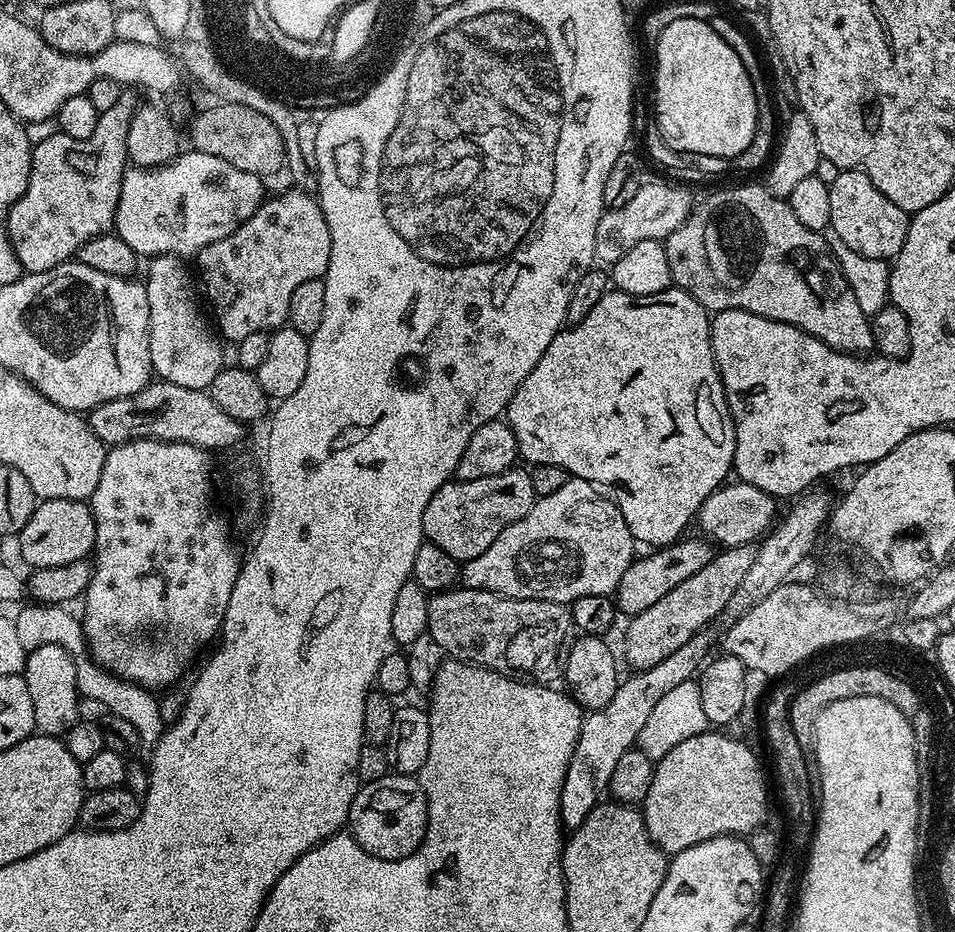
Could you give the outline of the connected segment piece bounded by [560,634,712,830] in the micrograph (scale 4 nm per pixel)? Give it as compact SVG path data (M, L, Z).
M708 634L690 638L686 646L678 646L670 658L662 658L658 666L650 666L643 670L633 671L619 681L614 690L614 698L606 702L604 708L591 709L584 716L584 721L578 734L578 742L574 746L574 754L570 758L570 766L566 770L566 778L562 782L562 798L560 799L560 822L565 829L575 830L586 822L590 810L601 803L602 797L608 792L610 774L614 774L614 766L631 748L637 747L650 713L658 701L674 690L681 682L693 679L701 671L702 665L709 659L708 647L712 640Z

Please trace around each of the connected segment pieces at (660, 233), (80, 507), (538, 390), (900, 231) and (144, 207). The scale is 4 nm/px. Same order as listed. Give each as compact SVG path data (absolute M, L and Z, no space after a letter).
M652 178L645 179L644 184L638 186L634 198L626 202L626 206L607 209L598 218L598 230L594 230L596 260L604 263L604 266L611 266L618 262L618 258L622 258L622 254L626 254L626 250L630 250L630 246L638 242L662 242L670 233L678 230L682 222L686 222L693 207L694 199L692 200L691 194L682 185L667 184L664 180Z
M40 500L34 514L30 514L30 522L26 522L20 531L18 543L21 558L32 570L66 566L66 562L85 559L96 546L96 527L91 507L82 500Z
M675 286L653 296L631 296L625 292L608 291L599 300L598 306L594 306L594 310L590 310L590 314L582 318L582 322L565 326L556 333L554 342L546 346L546 354L542 354L538 366L534 366L534 370L526 374L514 398L510 398L506 419L514 430L520 456L528 459L529 465L562 466L562 470L566 470L569 477L589 480L591 484L604 490L613 488L616 491L615 502L620 508L633 541L640 543L641 540L642 543L649 544L647 547L652 550L664 548L667 544L674 544L681 539L685 535L684 527L691 520L693 523L697 519L702 502L706 502L706 498L710 498L710 494L721 487L733 471L736 427L728 409L728 400L724 396L724 387L720 381L720 371L716 369L716 359L712 353L710 313L697 300L690 298L690 294Z
M859 168L842 170L838 174L838 178L834 178L834 182L828 185L828 189L830 190L830 225L838 232L843 242L850 246L851 250L856 250L858 254L865 255L866 258L887 262L900 253L906 242L909 213L894 206L894 202L890 202L890 198L886 198L886 194L882 194L882 190L878 190L878 186L874 186L874 182L870 182L866 173L861 172Z
M195 150L181 151L171 162L157 168L132 166L122 178L122 194L118 198L114 231L122 238L122 242L126 242L126 246L133 248L141 257L192 258L210 246L210 242L218 242L234 234L242 222L246 222L259 210L266 199L264 184L261 177L246 174L246 170L238 170L222 158L214 158L214 154L202 154Z

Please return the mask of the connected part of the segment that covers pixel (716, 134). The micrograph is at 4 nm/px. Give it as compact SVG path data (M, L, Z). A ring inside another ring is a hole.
M678 18L674 22L670 22L662 30L660 36L655 37L654 44L656 44L656 119L654 119L654 124L664 137L665 142L679 151L694 151L695 153L729 158L742 154L742 150L746 150L746 146L750 146L750 142L756 133L757 115L754 86L750 82L750 74L746 74L746 66L742 66L738 54L734 54L734 50L730 50L730 46L726 46L726 42L722 42L722 38L718 38L718 34L714 34L709 21L699 20L698 18Z

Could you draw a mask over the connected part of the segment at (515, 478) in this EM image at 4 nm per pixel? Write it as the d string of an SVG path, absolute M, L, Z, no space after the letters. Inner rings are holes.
M513 466L490 478L453 479L430 498L426 514L422 514L427 543L438 546L438 550L446 550L446 554L455 560L473 560L490 546L490 542L494 542L494 538L498 538L498 534L502 534L502 530L506 530L506 526L526 515L537 499L531 475L523 472L520 466Z

